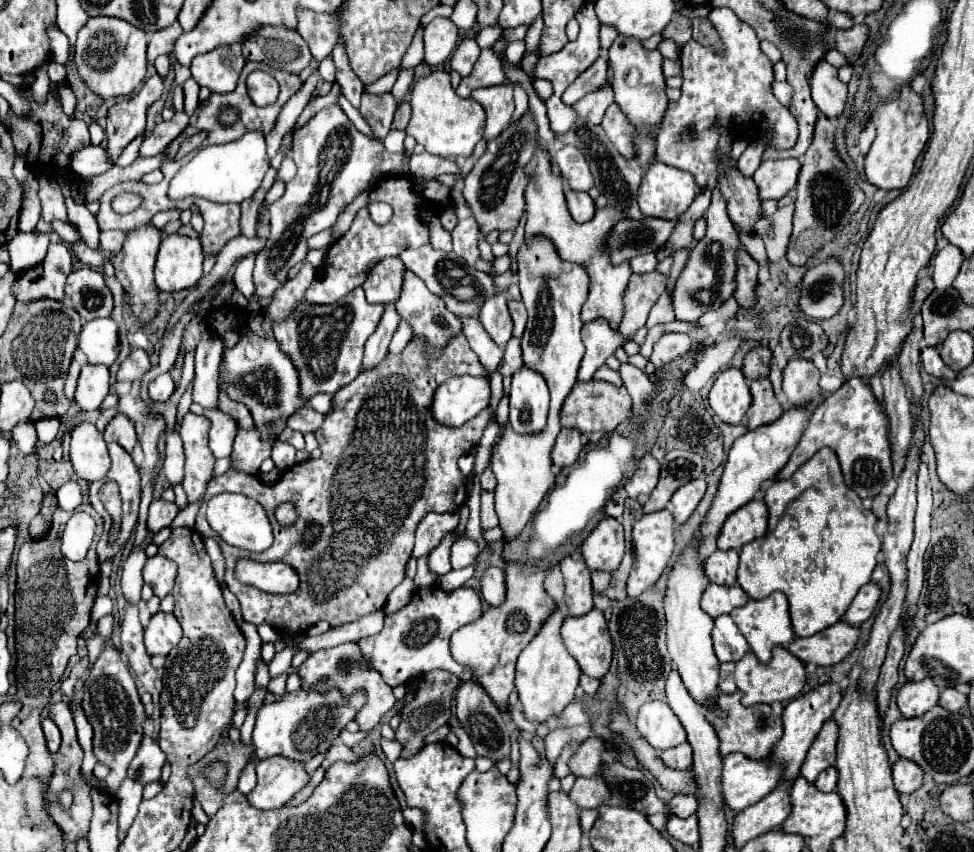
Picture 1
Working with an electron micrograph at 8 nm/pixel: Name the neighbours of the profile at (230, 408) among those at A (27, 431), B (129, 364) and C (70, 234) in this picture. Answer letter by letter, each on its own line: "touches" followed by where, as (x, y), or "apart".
A: apart
B: apart
C: apart

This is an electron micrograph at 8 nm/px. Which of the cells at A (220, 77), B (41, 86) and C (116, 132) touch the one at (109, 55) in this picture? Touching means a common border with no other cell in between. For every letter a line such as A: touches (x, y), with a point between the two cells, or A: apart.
A: apart
B: apart
C: touches (134, 92)

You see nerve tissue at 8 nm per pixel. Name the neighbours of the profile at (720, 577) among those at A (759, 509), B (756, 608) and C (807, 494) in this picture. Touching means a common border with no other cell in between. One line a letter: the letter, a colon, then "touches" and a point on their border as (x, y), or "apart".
A: touches (728, 549)
B: apart
C: touches (737, 567)

